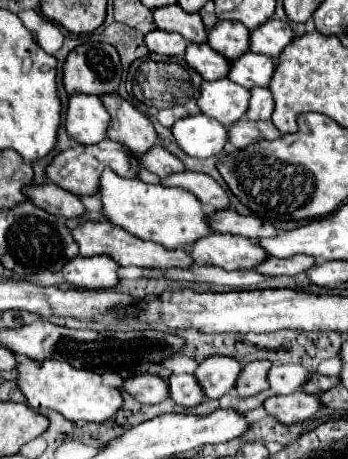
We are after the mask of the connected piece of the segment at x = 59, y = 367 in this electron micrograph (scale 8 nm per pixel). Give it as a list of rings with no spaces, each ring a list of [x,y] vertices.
[[[22,358],[18,364],[18,386],[34,410],[50,408],[72,422],[104,422],[112,418],[124,402],[120,390],[104,384],[96,372],[68,366],[68,362],[32,362],[30,358]]]

